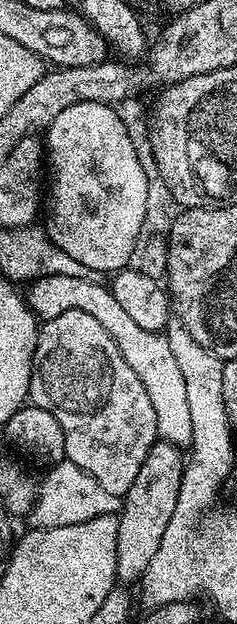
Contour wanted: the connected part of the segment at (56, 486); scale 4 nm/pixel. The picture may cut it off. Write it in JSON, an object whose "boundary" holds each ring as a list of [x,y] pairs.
{"boundary":[[[64,459],[61,463],[52,465],[48,471],[45,477],[40,477],[37,500],[27,517],[30,529],[75,526],[91,518],[120,513],[123,507],[122,497],[111,494],[111,490],[103,490],[103,486],[99,486],[99,482],[91,478],[91,474],[71,461]]]}

